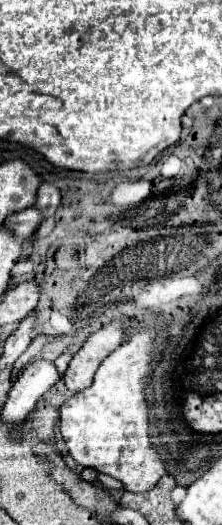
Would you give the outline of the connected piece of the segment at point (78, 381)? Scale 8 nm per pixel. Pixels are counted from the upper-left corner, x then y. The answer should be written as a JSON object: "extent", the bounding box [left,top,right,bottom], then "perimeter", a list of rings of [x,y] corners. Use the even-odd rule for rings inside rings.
{"extent":[63,323,125,393],"perimeter":[[[109,323],[103,329],[99,329],[95,335],[91,335],[85,345],[73,355],[63,381],[69,391],[77,393],[91,385],[95,371],[103,363],[105,357],[109,357],[125,339],[125,331],[117,323]]]}

